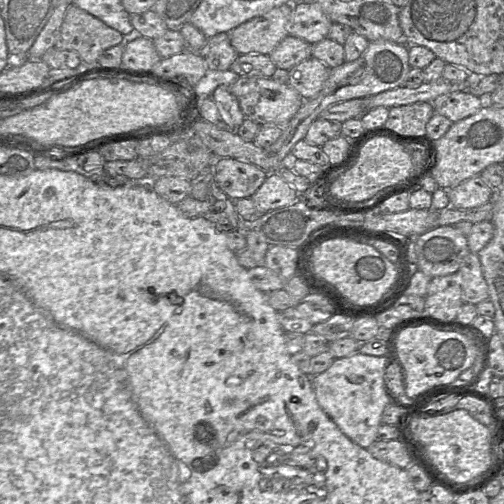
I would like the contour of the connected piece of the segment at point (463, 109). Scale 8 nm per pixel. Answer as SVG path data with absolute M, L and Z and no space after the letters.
M462 91L441 95L432 102L435 113L447 117L452 123L475 114L485 103L485 99Z

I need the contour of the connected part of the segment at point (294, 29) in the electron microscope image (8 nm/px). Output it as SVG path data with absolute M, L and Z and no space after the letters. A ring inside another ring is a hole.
M300 1L293 5L292 12L289 36L300 38L311 45L328 38L332 21L317 4Z

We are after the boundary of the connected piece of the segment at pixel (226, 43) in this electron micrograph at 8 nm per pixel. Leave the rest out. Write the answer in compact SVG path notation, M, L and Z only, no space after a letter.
M225 32L208 38L199 54L205 60L208 69L217 71L230 70L239 55L232 46L228 33Z

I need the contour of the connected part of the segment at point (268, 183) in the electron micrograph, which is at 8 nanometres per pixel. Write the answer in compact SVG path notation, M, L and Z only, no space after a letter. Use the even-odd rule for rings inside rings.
M268 173L264 183L251 198L257 208L266 213L293 204L300 195L279 173Z

